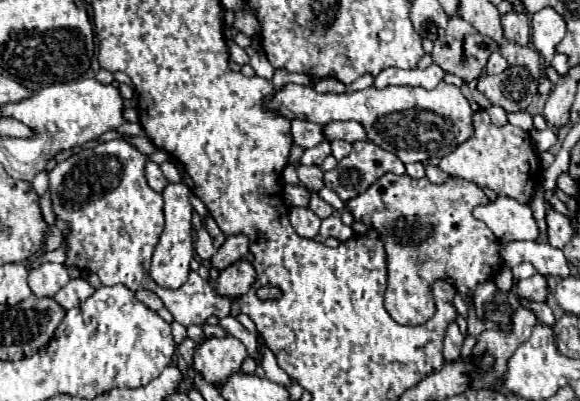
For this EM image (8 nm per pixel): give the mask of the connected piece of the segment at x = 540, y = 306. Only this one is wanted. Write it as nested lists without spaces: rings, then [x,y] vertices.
[[[521,300],[521,304],[527,306],[529,310],[533,310],[533,312],[537,314],[537,318],[541,320],[541,324],[551,326],[551,324],[555,322],[555,318],[553,318],[553,310],[551,310],[545,302],[527,302],[527,300]]]

